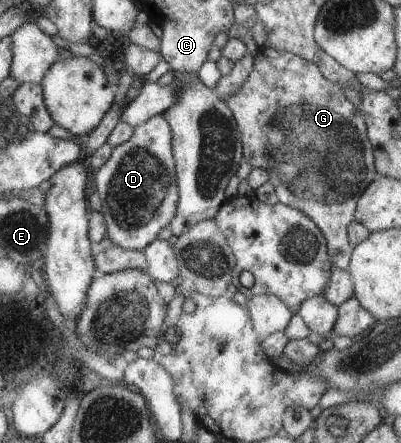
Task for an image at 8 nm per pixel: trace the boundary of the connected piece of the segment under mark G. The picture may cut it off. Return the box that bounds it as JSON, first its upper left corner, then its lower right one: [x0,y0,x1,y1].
[223,46,377,271]

